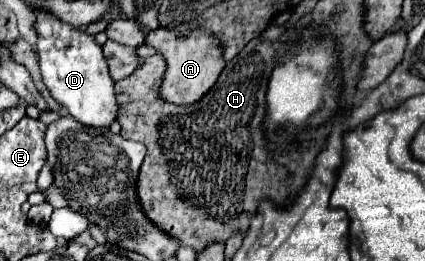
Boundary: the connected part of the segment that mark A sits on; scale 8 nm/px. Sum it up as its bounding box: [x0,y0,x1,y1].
[145,29,225,105]

